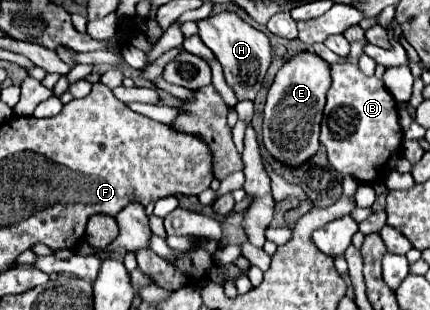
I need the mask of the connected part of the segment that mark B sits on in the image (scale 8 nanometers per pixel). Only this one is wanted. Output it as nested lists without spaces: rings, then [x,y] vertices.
[[[357,41],[343,63],[331,67],[331,87],[327,91],[325,113],[321,121],[321,145],[327,149],[329,163],[341,175],[353,175],[357,181],[375,183],[383,181],[395,169],[403,155],[403,131],[399,125],[395,99],[377,77],[367,77],[359,71],[357,63],[368,42]]]

